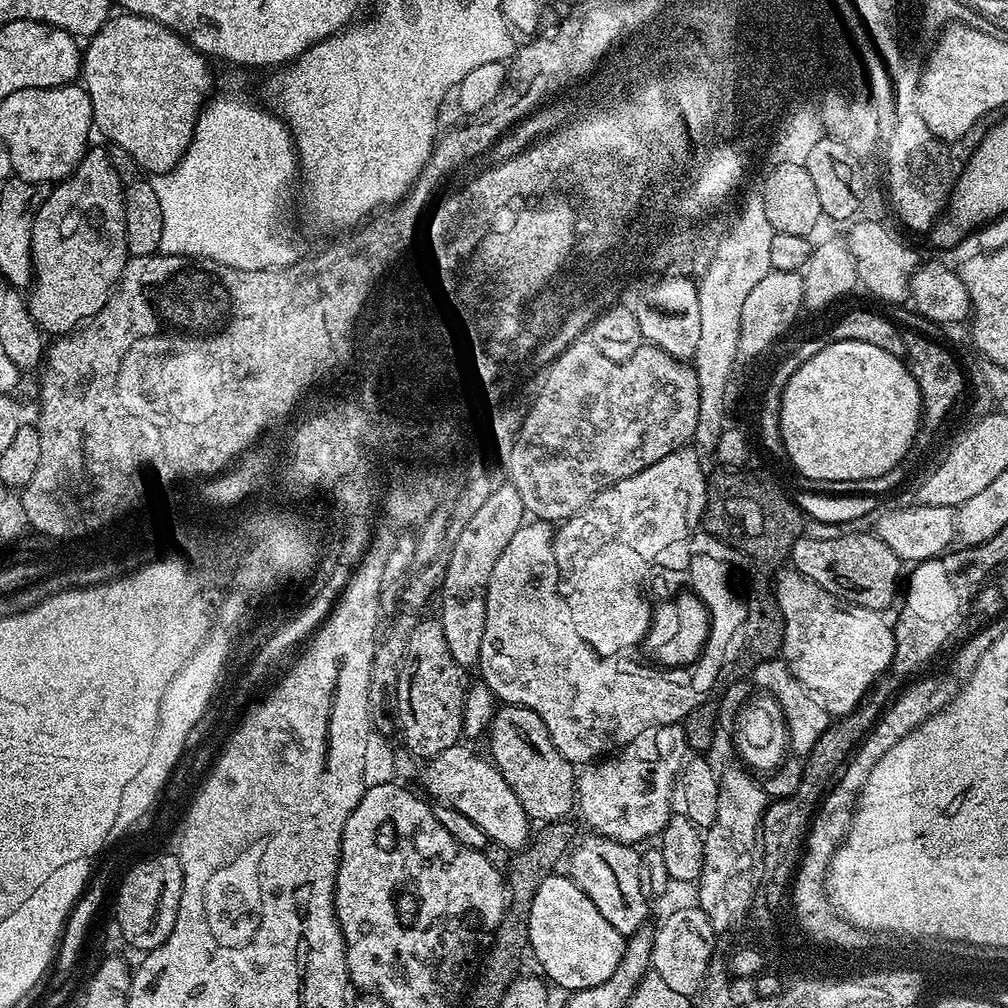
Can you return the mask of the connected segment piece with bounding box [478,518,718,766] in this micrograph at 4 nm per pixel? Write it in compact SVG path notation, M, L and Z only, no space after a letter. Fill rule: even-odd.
M539 518L526 522L518 534L510 538L498 562L494 562L494 574L490 574L486 590L486 630L482 634L478 673L479 679L497 701L529 708L538 714L538 718L542 718L562 758L574 766L587 766L625 748L634 738L638 738L638 734L656 727L657 717L652 717L656 712L656 688L664 692L663 723L681 723L695 708L701 707L705 703L704 695L713 687L712 672L718 672L712 668L712 660L716 660L716 656L708 656L704 664L693 662L682 668L666 668L652 662L635 664L614 654L598 654L589 648L585 640L578 638L571 622L564 624L564 632L556 628L556 608L564 608L564 599L560 596L553 535L551 523Z

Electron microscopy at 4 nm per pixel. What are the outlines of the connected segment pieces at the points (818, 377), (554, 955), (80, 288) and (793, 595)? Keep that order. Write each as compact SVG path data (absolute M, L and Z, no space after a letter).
M843 340L842 342L827 344L822 350L818 350L818 354L814 354L806 362L802 362L802 366L794 371L782 394L781 438L785 446L784 456L797 468L798 471L796 472L806 479L826 479L829 482L858 482L859 479L877 478L878 475L894 469L894 466L905 463L906 457L904 455L907 454L908 447L914 444L921 427L920 391L918 390L918 382L914 382L907 363L899 356L886 354L886 350L881 350L879 346L870 346L870 342Z
M560 875L548 876L546 882L538 886L538 894L534 894L534 902L530 906L528 946L531 955L536 955L540 963L539 971L553 985L556 983L558 987L565 988L565 993L571 994L602 986L602 982L606 982L606 978L618 970L626 938L614 930L606 918L602 918L598 906L590 902L590 898L575 884L571 875Z
M92 146L76 169L45 195L44 205L37 210L32 227L34 279L26 296L28 312L42 333L52 332L51 335L57 337L74 332L106 306L129 260L128 239L124 233L124 189L118 170L114 170L108 157L108 148Z
M784 566L776 572L774 591L785 620L782 651L784 665L791 670L794 678L798 678L798 682L802 682L802 686L806 686L809 692L819 699L824 709L833 717L844 716L847 712L859 708L861 698L869 695L871 688L868 687L892 667L892 655L896 645L893 625L889 621L887 624L881 613L838 598L791 566Z

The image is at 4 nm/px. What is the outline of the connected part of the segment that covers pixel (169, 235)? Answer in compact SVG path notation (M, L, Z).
M218 92L201 108L192 141L180 161L169 172L151 177L162 206L160 252L213 260L238 270L284 268L298 259L288 225L292 187L298 184L292 133L275 111L267 112L250 97Z

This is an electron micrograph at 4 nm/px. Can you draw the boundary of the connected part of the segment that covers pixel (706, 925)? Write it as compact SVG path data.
M699 906L676 908L660 925L655 925L652 937L652 967L677 994L695 997L704 987L708 967L714 957L712 947L716 944L718 933L712 928L710 919Z

